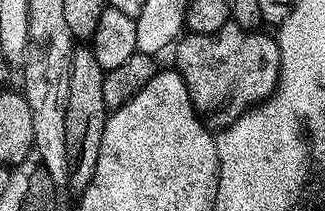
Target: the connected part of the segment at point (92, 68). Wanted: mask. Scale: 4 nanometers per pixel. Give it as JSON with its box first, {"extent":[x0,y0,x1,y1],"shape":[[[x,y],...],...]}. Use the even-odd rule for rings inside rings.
{"extent":[66,43,110,195],"shape":[[[80,43],[72,50],[70,63],[70,99],[66,99],[66,155],[69,159],[68,184],[76,195],[84,193],[94,179],[94,167],[98,167],[98,147],[102,147],[102,131],[108,122],[110,110],[102,99],[102,83],[105,69],[94,59],[94,51]]]}

